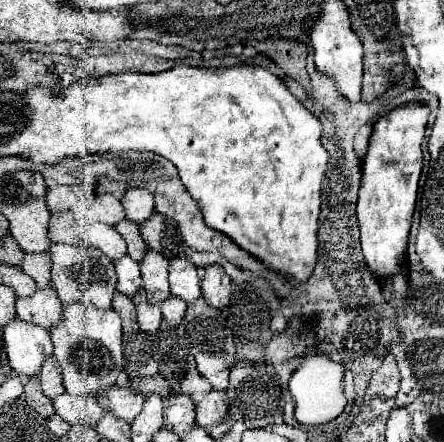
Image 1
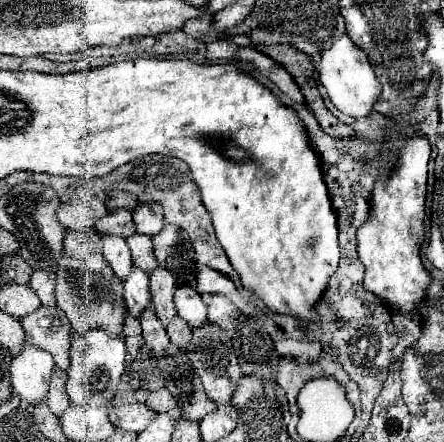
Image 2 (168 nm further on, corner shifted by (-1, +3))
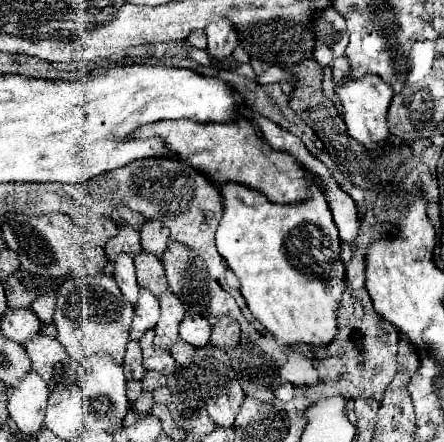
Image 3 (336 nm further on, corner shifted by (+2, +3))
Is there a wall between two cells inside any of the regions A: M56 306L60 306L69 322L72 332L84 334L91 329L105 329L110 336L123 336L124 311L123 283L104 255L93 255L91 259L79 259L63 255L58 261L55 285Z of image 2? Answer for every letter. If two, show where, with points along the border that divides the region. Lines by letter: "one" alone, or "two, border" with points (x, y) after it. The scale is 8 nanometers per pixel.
A: one

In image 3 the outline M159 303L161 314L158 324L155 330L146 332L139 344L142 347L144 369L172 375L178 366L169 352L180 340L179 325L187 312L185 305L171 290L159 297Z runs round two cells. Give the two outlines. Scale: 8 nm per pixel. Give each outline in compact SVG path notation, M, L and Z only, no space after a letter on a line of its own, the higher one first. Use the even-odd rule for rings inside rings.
M166 291L159 297L161 314L155 326L155 349L170 352L170 348L180 340L179 325L187 314L185 305L171 292Z
M148 330L139 343L142 347L144 369L156 371L162 375L172 375L178 367L176 361L172 358L171 353L155 349L154 338L155 330Z

